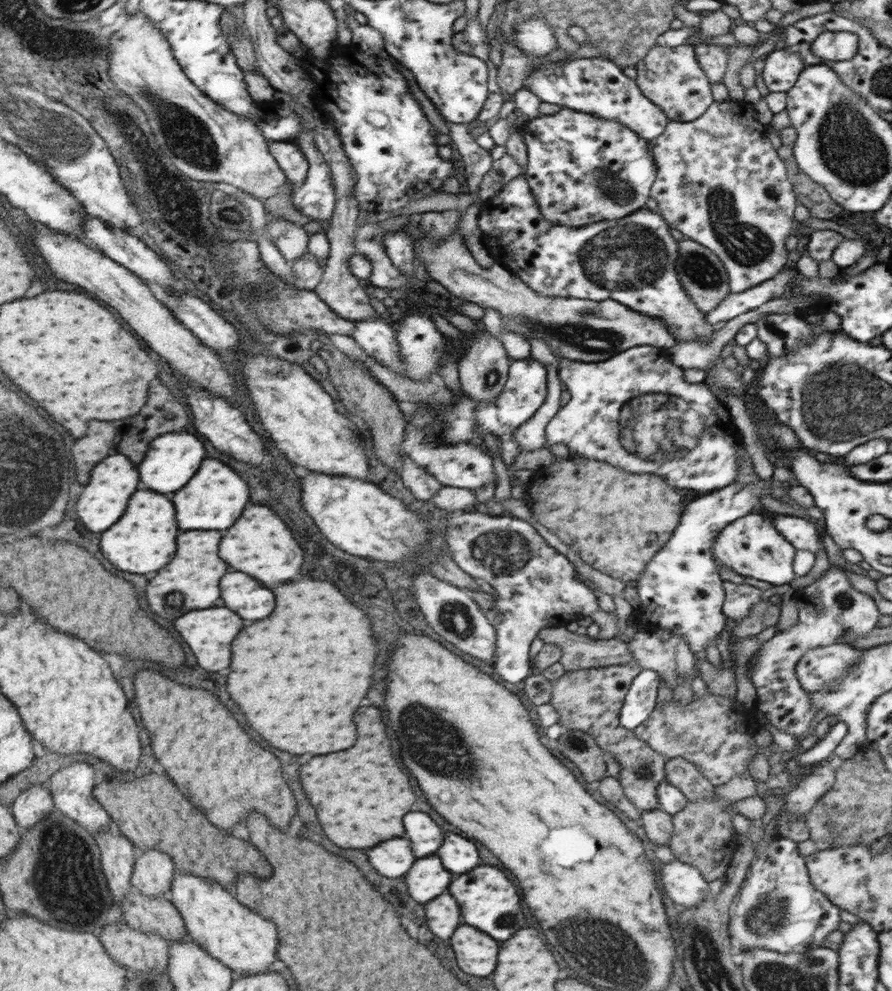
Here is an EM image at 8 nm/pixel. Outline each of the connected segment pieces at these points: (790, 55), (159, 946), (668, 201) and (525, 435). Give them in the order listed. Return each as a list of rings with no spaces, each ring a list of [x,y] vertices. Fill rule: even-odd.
[[[775,48],[763,56],[761,78],[768,92],[787,92],[804,68],[803,58],[797,51]]]
[[[125,921],[107,925],[97,934],[109,954],[133,970],[168,972],[170,941],[153,933],[133,930]]]
[[[713,101],[695,120],[689,122],[668,121],[663,133],[655,140],[650,141],[652,146],[653,159],[656,160],[657,172],[656,180],[652,186],[651,197],[657,202],[656,212],[665,218],[665,223],[669,222],[668,227],[679,230],[684,238],[701,244],[708,248],[721,261],[727,277],[729,278],[729,293],[741,293],[753,286],[760,285],[761,282],[769,281],[780,273],[787,262],[787,250],[785,249],[785,238],[789,234],[795,235],[797,230],[797,222],[793,220],[793,208],[795,208],[795,200],[793,200],[793,192],[791,192],[791,184],[787,182],[785,176],[785,166],[783,162],[777,158],[773,146],[769,144],[769,140],[763,136],[765,134],[765,126],[759,124],[757,120],[753,120],[753,114],[749,114],[751,110],[747,110],[749,103],[739,104],[739,101]]]
[[[550,364],[545,365],[545,370],[547,370],[547,394],[541,406],[531,415],[531,418],[528,418],[513,430],[512,438],[514,438],[519,451],[542,448],[546,424],[560,407],[561,384],[556,369]]]

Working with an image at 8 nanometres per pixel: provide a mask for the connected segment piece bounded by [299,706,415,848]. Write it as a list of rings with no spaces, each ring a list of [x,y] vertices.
[[[365,706],[357,710],[357,746],[353,750],[317,756],[299,768],[301,784],[317,808],[327,836],[341,848],[371,848],[381,840],[403,834],[401,816],[409,812],[415,794],[407,776],[397,766],[379,710]]]

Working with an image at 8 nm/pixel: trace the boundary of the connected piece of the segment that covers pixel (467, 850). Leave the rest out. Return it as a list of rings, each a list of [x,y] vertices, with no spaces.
[[[445,834],[445,846],[441,846],[441,862],[445,862],[445,868],[449,866],[451,874],[465,874],[467,870],[475,868],[479,864],[479,856],[475,850],[475,844],[455,836]]]

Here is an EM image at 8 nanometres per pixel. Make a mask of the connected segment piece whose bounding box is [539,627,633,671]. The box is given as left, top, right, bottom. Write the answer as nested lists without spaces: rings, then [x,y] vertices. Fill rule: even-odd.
[[[545,627],[539,631],[544,643],[556,644],[564,659],[563,671],[623,665],[633,662],[627,646],[619,639],[590,639],[584,633],[568,632],[565,627]]]

